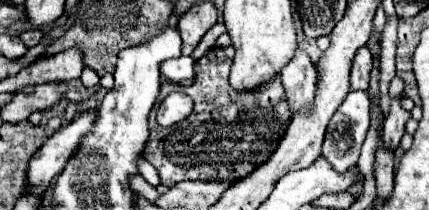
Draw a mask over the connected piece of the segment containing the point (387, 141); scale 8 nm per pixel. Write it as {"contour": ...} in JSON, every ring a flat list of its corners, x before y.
{"contour":[[392,100,390,116,384,120,384,132,382,132,382,144,386,150,396,150,400,146,400,138,404,136,404,126,410,120,410,112,406,112,400,106,400,100]]}

